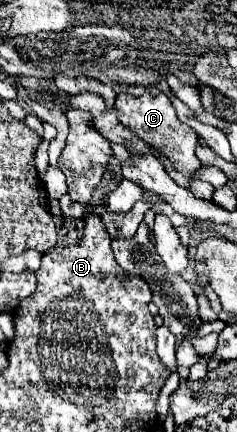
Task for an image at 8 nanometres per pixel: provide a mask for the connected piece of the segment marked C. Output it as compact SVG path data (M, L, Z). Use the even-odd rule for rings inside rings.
M161 92L157 96L151 96L151 94L143 94L143 96L119 94L115 100L115 106L121 112L121 122L125 122L129 128L133 128L139 134L139 138L143 138L147 144L151 144L159 152L159 156L167 156L171 160L171 166L169 166L169 160L163 164L165 164L165 170L173 176L173 180L179 186L189 188L191 174L201 166L201 160L195 154L197 134L191 126L183 124L177 118L171 100Z

